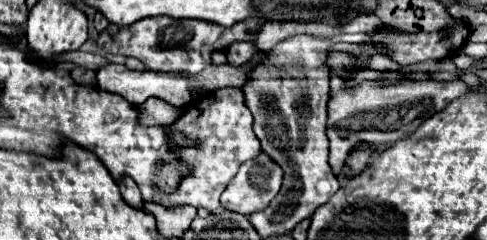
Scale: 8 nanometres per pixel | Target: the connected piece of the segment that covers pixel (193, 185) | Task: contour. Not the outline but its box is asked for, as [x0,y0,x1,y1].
[154,88,260,212]

